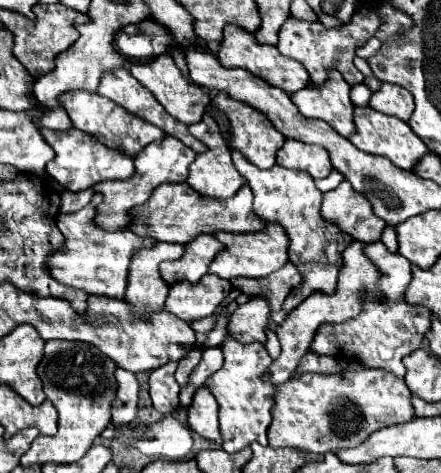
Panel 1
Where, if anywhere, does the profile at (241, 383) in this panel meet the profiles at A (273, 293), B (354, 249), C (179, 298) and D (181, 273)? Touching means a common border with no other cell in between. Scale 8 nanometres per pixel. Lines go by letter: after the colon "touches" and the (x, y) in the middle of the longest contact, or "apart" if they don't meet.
A: apart
B: touches (265, 375)
C: apart
D: apart

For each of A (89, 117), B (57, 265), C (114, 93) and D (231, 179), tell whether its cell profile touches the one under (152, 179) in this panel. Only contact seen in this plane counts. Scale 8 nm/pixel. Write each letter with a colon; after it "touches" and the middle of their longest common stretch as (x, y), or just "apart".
A: touches (149, 144)
B: touches (95, 214)
C: touches (183, 143)
D: touches (189, 167)

